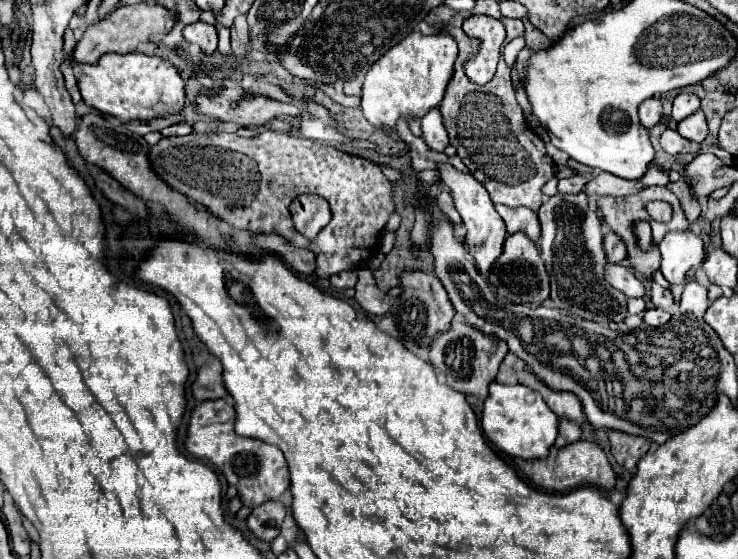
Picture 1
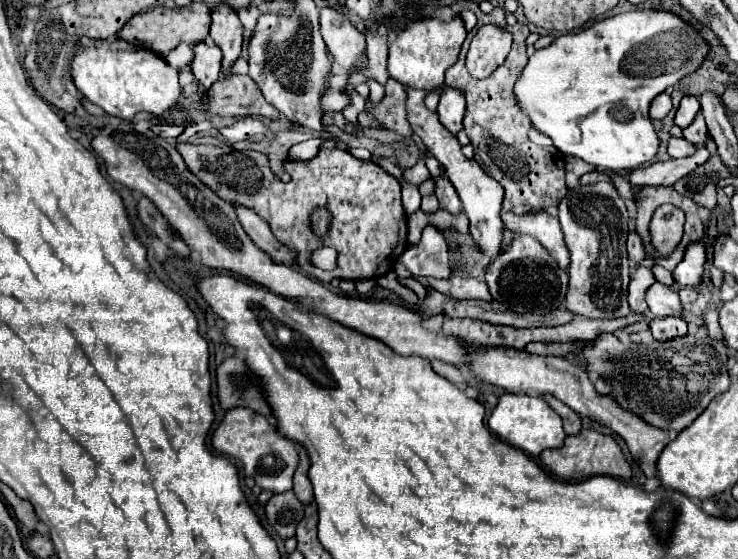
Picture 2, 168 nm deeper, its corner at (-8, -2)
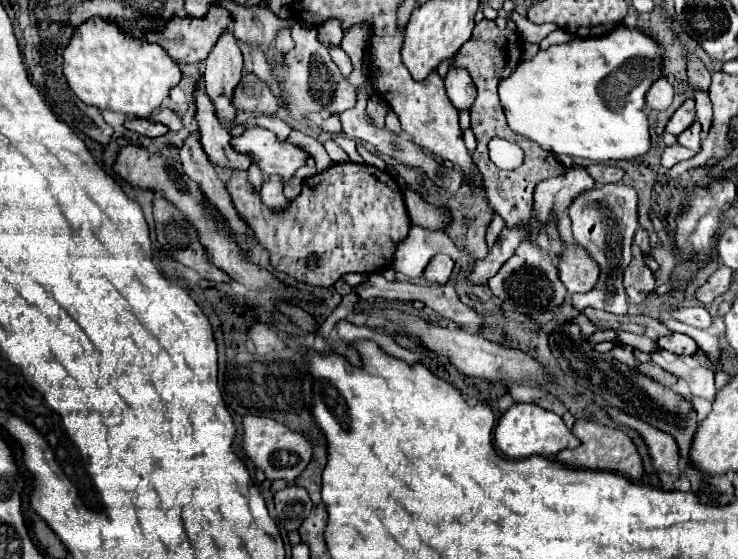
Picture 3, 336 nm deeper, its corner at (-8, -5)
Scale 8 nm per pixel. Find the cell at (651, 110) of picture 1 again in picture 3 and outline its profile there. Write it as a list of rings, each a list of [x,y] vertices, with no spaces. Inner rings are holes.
[[[660,78],[646,94],[646,104],[650,110],[662,112],[672,104],[672,86],[666,78]]]

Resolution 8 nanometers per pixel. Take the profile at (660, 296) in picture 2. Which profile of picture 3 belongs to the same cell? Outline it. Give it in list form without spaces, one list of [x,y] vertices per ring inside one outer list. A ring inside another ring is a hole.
[[[682,306],[680,310],[668,310],[668,314],[670,314],[670,318],[690,324],[694,328],[708,328],[712,324],[710,314],[704,306]]]

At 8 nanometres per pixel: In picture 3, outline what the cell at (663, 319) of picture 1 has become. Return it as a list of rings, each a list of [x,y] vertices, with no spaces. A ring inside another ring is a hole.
[[[668,334],[668,336],[662,336],[656,340],[656,344],[664,350],[670,350],[674,354],[694,354],[696,352],[696,342],[686,336],[686,334]]]

